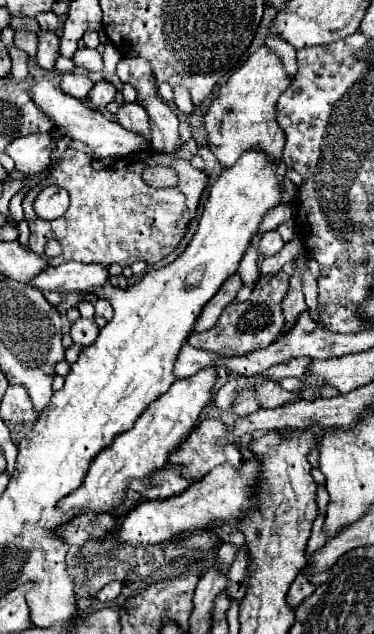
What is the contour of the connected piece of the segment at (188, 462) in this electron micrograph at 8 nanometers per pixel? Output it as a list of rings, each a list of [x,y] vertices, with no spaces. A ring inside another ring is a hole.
[[[206,418],[186,438],[186,442],[170,454],[170,464],[182,464],[184,476],[192,480],[204,478],[212,468],[224,462],[240,466],[240,450],[234,444],[220,444],[220,440],[226,440],[228,436],[230,428],[224,422],[216,418]]]

